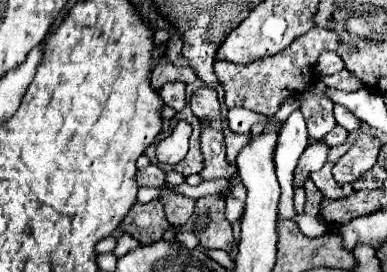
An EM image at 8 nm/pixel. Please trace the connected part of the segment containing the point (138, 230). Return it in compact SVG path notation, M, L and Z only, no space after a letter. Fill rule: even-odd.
M154 199L146 205L134 203L128 215L122 219L120 227L124 229L124 233L136 237L142 245L148 245L160 241L164 231L170 229L170 223L164 217L162 205L158 203L158 199Z

